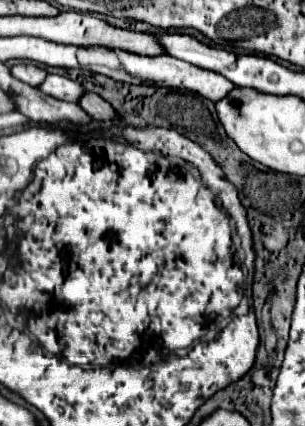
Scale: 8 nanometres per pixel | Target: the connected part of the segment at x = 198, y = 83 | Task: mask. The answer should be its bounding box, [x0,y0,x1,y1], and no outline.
[84,50,234,102]

